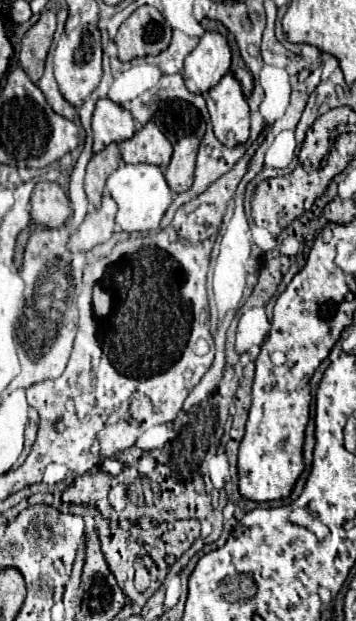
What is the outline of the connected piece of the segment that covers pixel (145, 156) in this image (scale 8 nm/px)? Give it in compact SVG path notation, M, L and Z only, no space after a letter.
M148 121L140 131L134 133L134 137L122 141L118 147L126 163L152 163L166 167L172 157L170 141L152 121Z

